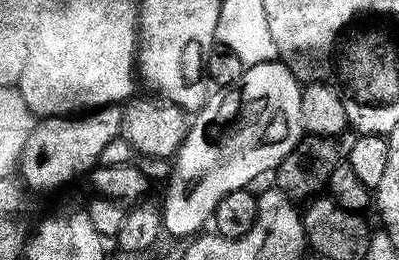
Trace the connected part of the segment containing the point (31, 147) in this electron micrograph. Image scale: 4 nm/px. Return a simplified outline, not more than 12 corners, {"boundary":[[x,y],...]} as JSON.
{"boundary":[[121,105],[46,116],[18,158],[27,191],[58,190],[98,166]]}

